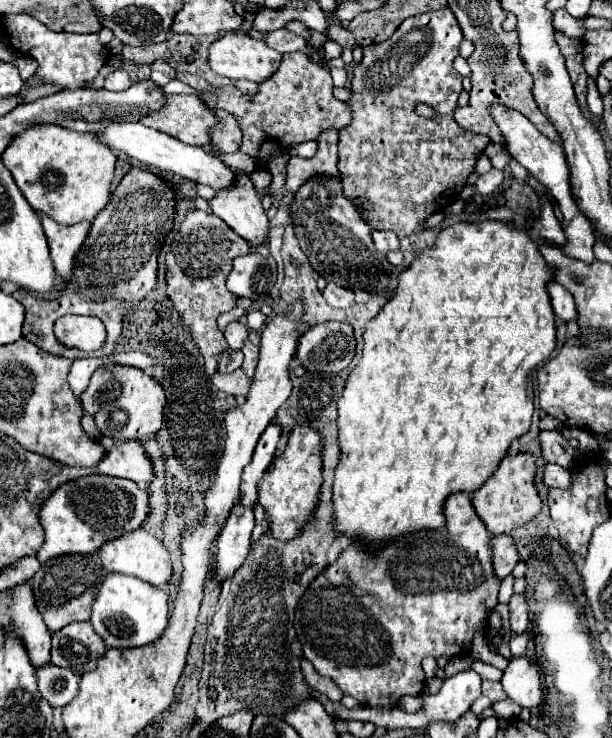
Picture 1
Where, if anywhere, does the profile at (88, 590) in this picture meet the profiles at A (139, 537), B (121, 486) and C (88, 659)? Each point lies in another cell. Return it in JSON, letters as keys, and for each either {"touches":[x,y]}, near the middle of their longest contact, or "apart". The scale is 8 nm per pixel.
{"A":{"touches":[103,563]},"B":{"touches":[69,553]},"C":{"touches":[70,623]}}

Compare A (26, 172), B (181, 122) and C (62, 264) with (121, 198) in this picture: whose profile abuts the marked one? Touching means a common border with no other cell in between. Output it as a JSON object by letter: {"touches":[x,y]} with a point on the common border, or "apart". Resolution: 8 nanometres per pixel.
{"A":{"touches":[103,207]},"B":"apart","C":{"touches":[79,251]}}

